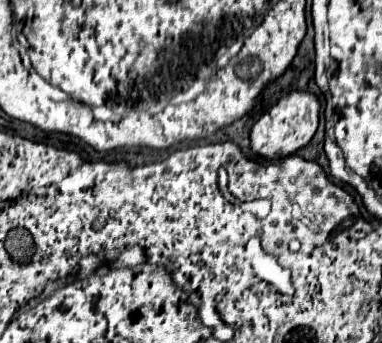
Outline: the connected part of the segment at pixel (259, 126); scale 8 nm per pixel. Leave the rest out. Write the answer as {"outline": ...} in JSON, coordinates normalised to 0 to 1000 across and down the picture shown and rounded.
{"outline":[[[764,265],[728,289],[723,306],[712,306],[654,376],[654,423],[660,440],[696,464],[743,464],[780,434],[801,429],[812,405],[822,399],[832,376],[832,341],[838,341],[838,294],[822,271],[806,265]]]}

